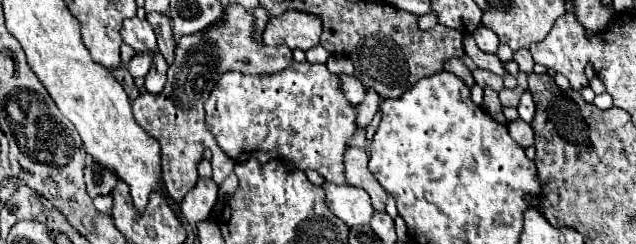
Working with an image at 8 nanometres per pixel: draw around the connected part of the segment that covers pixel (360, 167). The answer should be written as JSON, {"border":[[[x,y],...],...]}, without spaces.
{"border":[[[347,148],[345,152],[345,174],[347,174],[347,184],[363,188],[373,202],[373,208],[377,212],[385,212],[385,200],[389,198],[385,188],[377,182],[377,178],[371,174],[367,168],[369,156],[363,148]]]}

